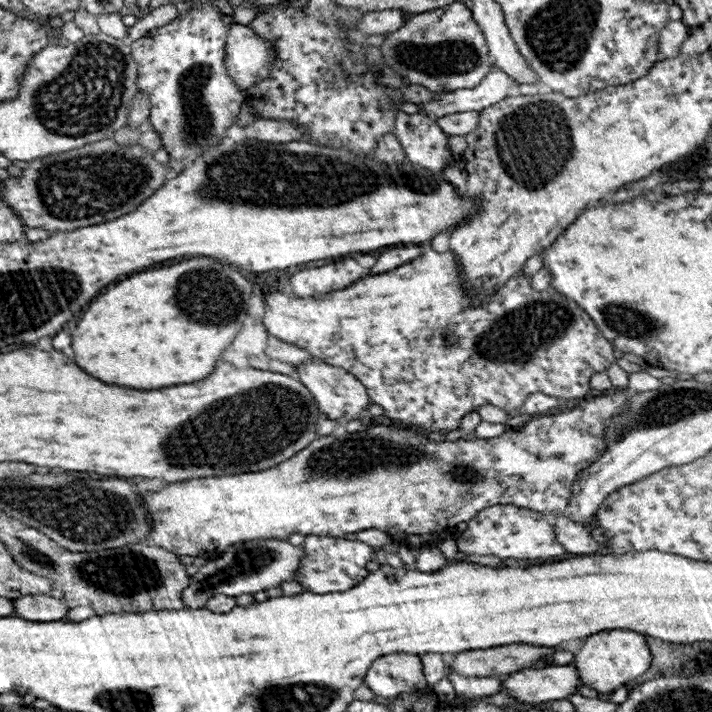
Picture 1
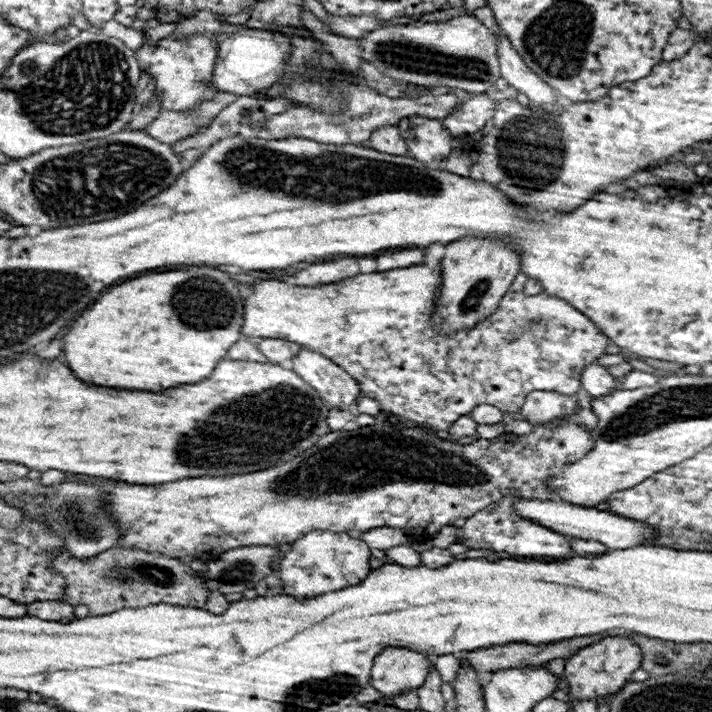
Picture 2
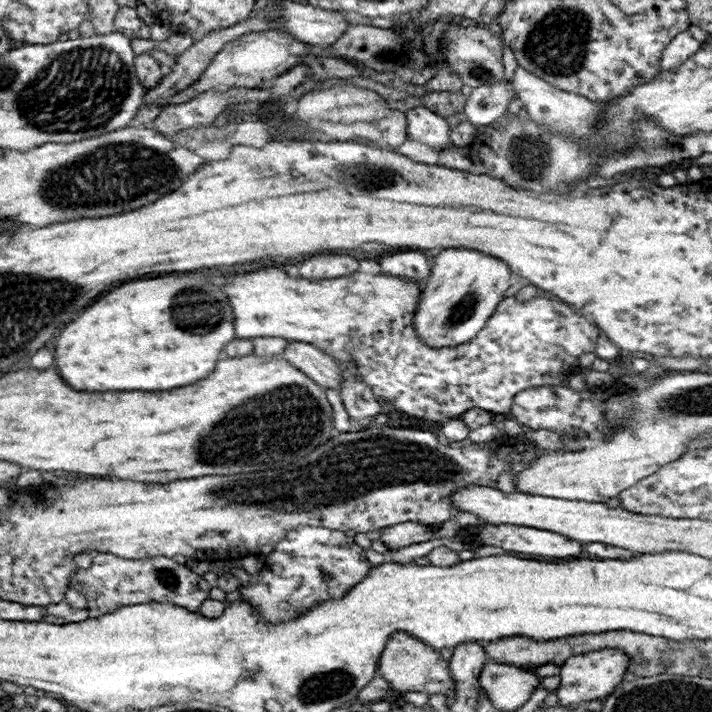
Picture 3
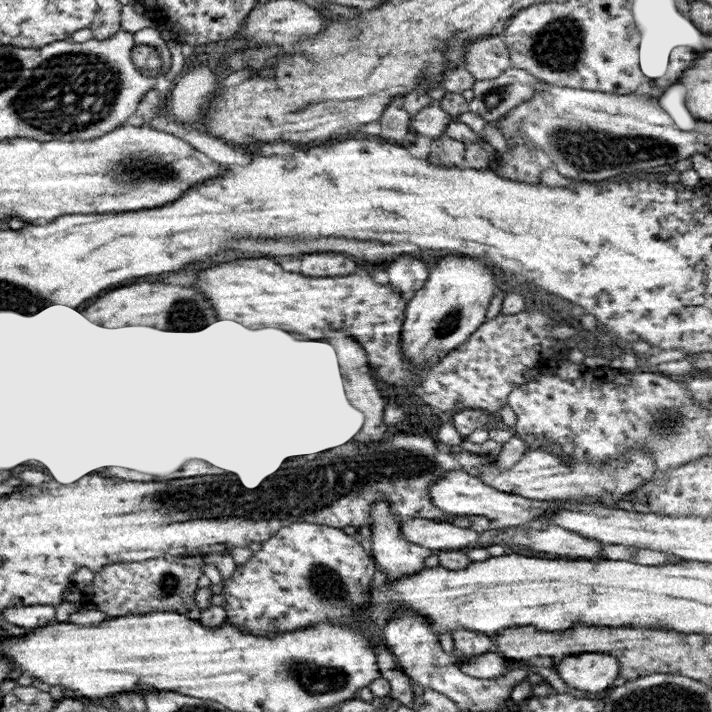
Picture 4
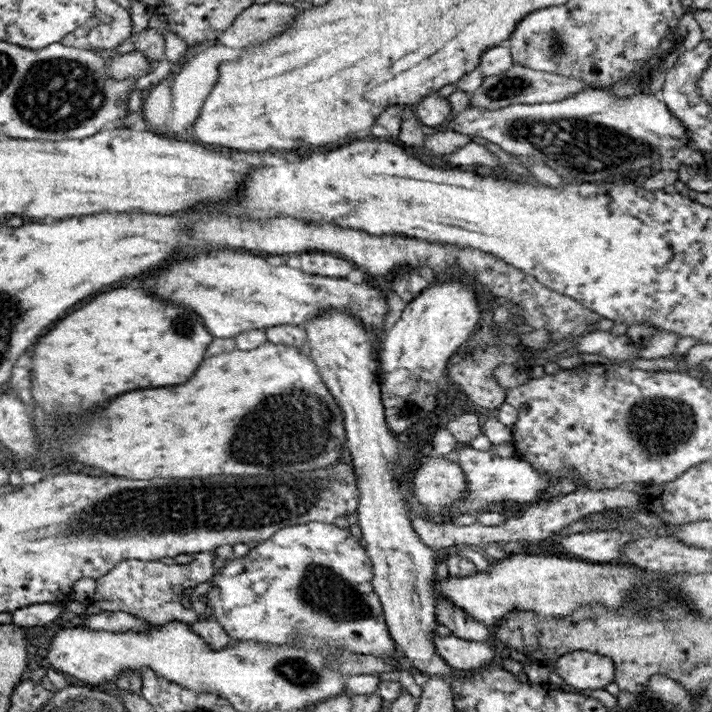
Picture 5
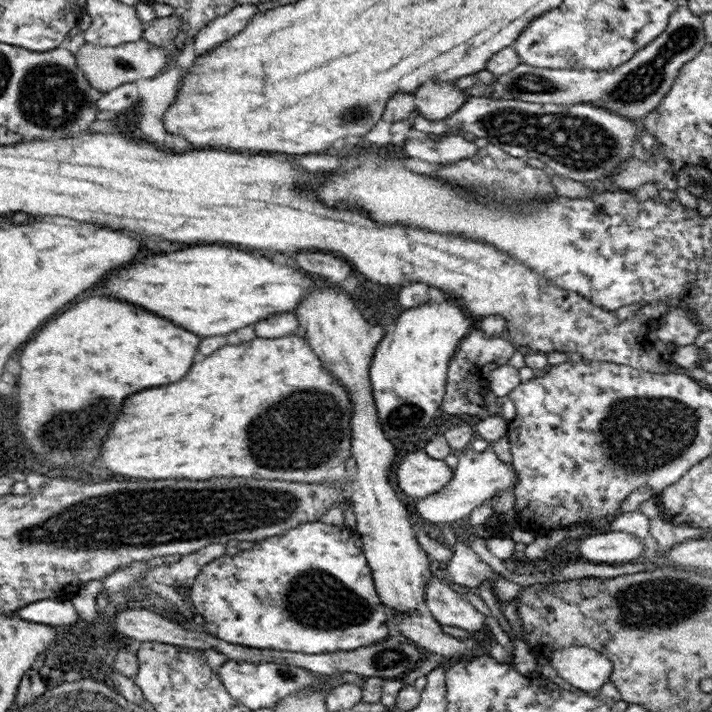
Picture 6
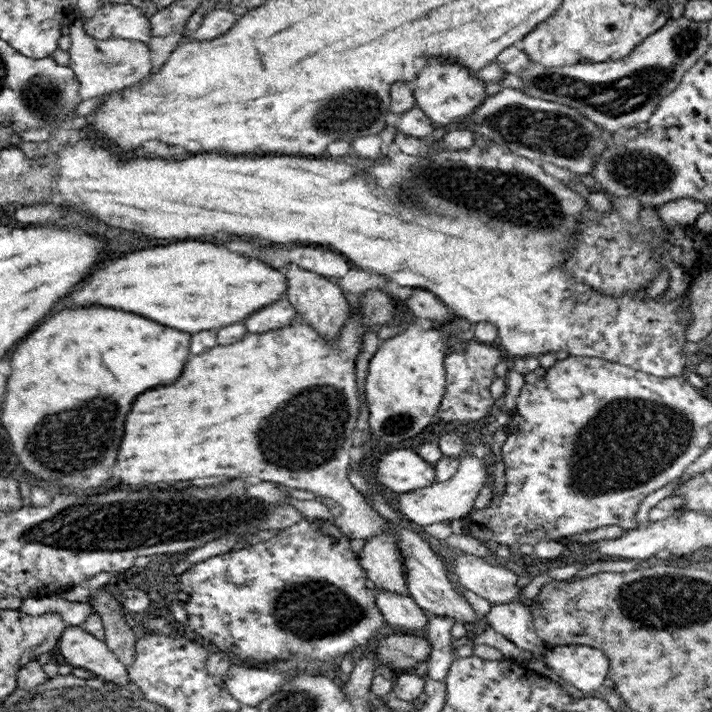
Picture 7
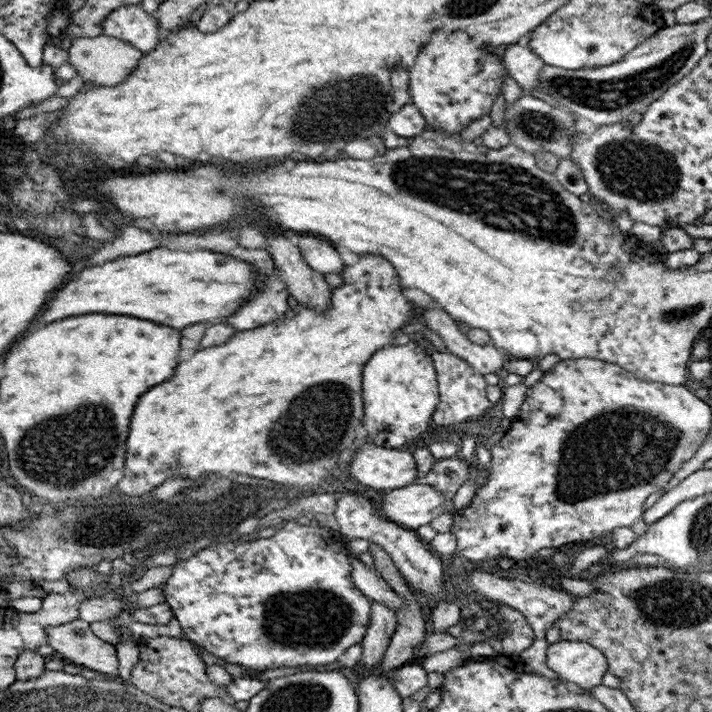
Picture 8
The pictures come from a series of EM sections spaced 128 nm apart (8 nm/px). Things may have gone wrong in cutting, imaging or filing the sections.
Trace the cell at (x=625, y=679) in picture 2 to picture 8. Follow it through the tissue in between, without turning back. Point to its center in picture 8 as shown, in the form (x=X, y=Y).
(x=583, y=666)

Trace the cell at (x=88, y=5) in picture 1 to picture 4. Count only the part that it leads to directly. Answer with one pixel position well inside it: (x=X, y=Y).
(x=109, y=9)

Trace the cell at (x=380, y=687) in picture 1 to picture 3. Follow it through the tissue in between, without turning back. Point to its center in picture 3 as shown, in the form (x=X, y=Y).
(x=409, y=665)

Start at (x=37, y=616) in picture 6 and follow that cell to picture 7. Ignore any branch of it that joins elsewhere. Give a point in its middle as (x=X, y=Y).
(x=75, y=614)

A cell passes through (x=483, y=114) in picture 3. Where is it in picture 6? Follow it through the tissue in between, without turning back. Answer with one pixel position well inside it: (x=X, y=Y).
(x=635, y=89)

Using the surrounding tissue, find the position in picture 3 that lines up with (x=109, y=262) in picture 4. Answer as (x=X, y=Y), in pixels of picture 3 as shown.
(x=109, y=262)

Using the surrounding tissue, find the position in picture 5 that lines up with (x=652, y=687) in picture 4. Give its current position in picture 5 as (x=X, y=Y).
(x=652, y=687)

